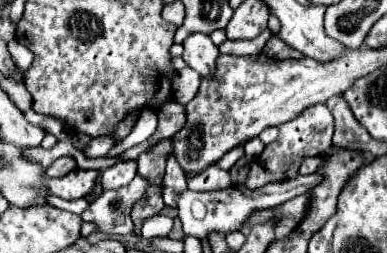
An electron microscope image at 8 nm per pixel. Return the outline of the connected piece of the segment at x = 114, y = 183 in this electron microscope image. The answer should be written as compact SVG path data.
M133 159L119 161L101 173L101 183L105 189L119 189L131 183L131 179L135 177L135 171L137 171L137 161Z

